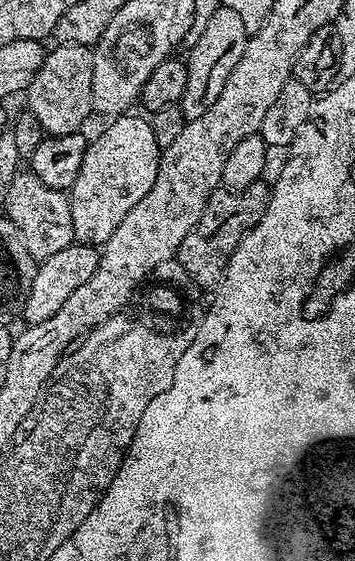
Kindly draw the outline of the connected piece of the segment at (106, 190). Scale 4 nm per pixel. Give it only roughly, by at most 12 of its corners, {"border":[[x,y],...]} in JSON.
{"border":[[118,115],[68,190],[79,245],[101,247],[152,191],[145,116]]}

